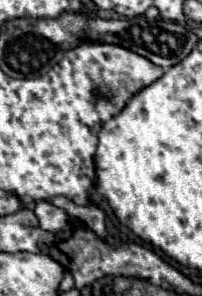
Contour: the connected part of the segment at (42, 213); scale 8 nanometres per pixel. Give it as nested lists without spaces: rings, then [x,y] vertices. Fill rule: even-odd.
[[[46,200],[36,202],[34,214],[44,230],[62,230],[62,226],[68,224],[68,214]]]

